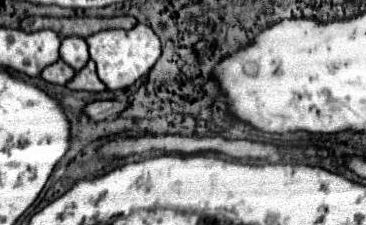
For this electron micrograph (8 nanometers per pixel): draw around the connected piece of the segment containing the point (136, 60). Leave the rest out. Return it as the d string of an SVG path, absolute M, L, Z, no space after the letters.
M136 24L132 30L104 30L86 38L90 60L98 66L98 78L108 90L120 90L132 86L138 78L146 76L160 58L160 40L146 24Z

